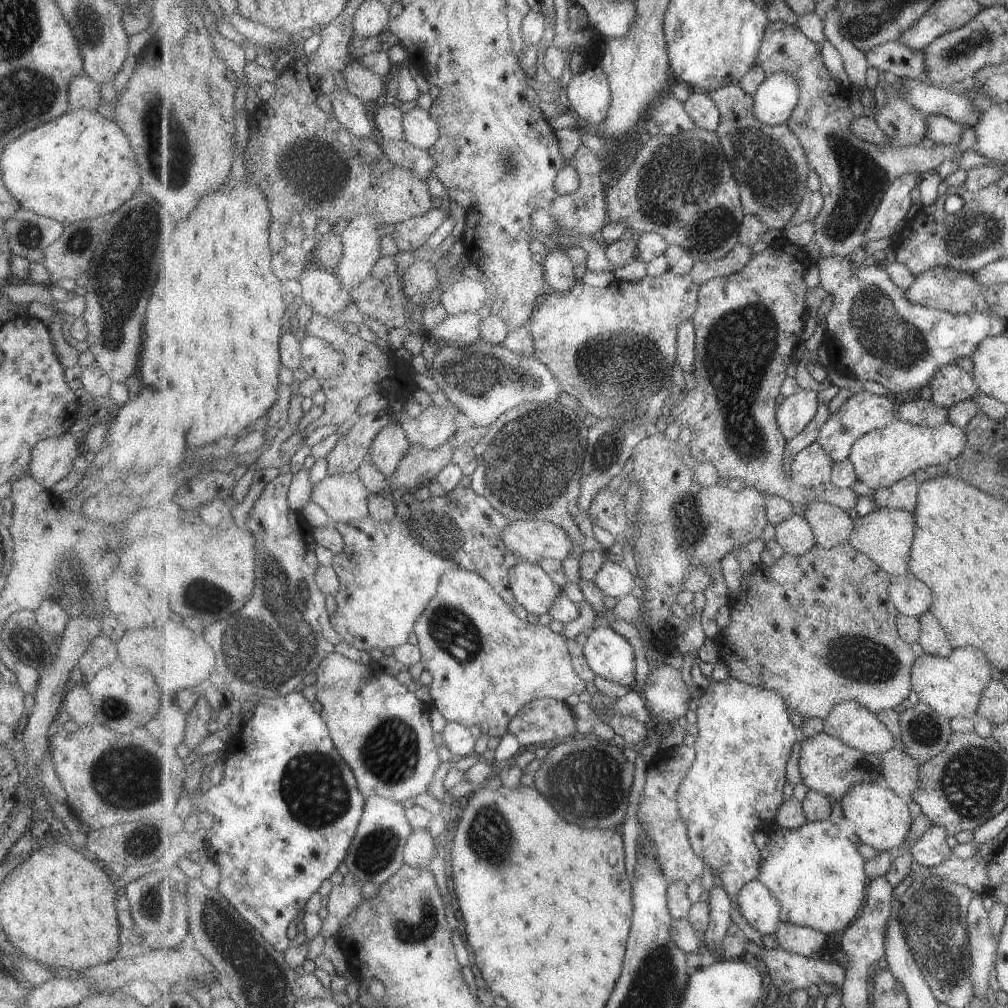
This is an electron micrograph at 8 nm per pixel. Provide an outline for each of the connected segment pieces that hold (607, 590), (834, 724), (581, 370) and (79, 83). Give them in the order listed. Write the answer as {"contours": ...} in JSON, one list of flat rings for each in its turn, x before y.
{"contours":[[[609,560,603,565,594,581,607,596,616,599,631,594,635,587,639,586,635,573,624,564]],[[859,701,838,704,825,719,824,731,867,754,882,756,895,748,891,730]],[[671,270,658,277,648,274,639,282,623,282,619,279,615,279,605,288,597,288,591,286,589,283,582,282,580,284,577,283,566,291,551,290,542,297,536,311,529,320,529,326,535,341,535,358,545,363,560,382,562,390,569,395,572,394,580,402,580,405,583,406,587,412,591,412,593,416,597,416,597,418,601,418,601,420,611,418,611,420,615,420,617,424,625,426,625,430,635,425,643,425,644,422,647,421,656,420,662,413,665,413,665,411,661,410,665,398,671,396,671,388,673,388,673,362,675,362,678,353,678,334,681,323,693,319,697,305,699,305,699,292,700,286,693,280,690,273,680,275,675,274]],[[81,72,70,80,67,87,69,109,83,109,93,112,101,101,99,85]]]}

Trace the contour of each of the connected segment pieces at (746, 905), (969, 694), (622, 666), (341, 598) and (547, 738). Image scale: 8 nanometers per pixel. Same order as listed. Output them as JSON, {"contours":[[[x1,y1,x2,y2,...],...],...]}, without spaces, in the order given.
{"contours":[[[759,879,748,882,741,889,736,905,742,916,761,935,774,936,776,930,783,924,783,919,780,917,782,904,772,890]],[[974,646,954,649,953,654,948,657,924,652,912,668,912,688,919,702,928,704,948,719,976,719,980,698,991,680,991,666,987,659,984,651]],[[611,625,590,630,583,649,590,667,596,674,611,682,627,688,635,688,635,650,625,636,619,634]],[[459,485,444,497,431,496,425,500,417,500,412,492,401,494,395,516,388,521,378,521,369,514,361,520,336,523,346,545,344,553,333,556,330,564,339,576,339,592,334,596,336,609,329,618,332,625,351,646,359,650,396,649,409,640,416,620,425,612,431,598,437,594,439,580,449,568,473,570,483,576,497,592,503,594,503,590,510,588,509,571,521,560,514,552,509,552,501,540,501,534,512,522,488,498,472,488]],[[545,697,525,705,510,722,510,732,523,746,562,742,577,735,573,710,563,699]]]}

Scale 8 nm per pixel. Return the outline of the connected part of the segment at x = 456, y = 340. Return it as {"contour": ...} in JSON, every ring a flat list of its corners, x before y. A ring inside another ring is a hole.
{"contour":[[480,311,462,312,448,316,430,336,431,339,444,340,446,344,468,346,480,342,482,338,482,320]]}

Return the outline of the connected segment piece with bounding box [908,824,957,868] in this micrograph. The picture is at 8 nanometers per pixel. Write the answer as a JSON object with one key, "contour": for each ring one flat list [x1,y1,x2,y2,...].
{"contour":[[933,824,925,834,908,847,913,853,914,860,920,865,929,867,939,866,957,854,957,849,949,848,947,844,948,830,939,824]]}

